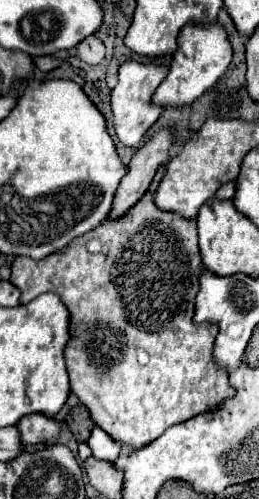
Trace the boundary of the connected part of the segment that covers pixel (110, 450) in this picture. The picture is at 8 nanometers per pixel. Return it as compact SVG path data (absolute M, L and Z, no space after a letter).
M98 425L92 429L92 435L88 439L88 447L92 449L92 455L98 457L98 459L104 459L104 461L116 461L120 449L122 449L122 443L116 443L112 441L112 437L108 433L104 433L104 429L100 429Z

